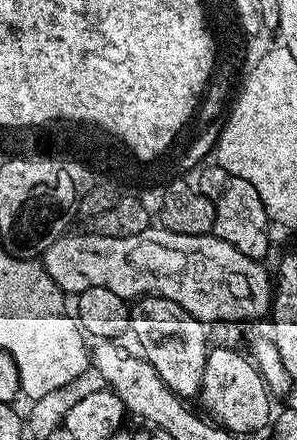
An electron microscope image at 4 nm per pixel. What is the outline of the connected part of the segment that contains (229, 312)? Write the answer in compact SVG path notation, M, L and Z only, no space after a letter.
M152 228L137 236L110 238L94 232L88 234L68 233L58 238L41 256L41 265L59 289L67 296L84 294L89 288L109 288L118 298L138 300L148 296L173 300L181 304L197 320L205 324L237 322L246 324L250 318L266 319L273 301L273 278L267 275L262 261L245 256L214 233L201 236L185 236L162 228Z

